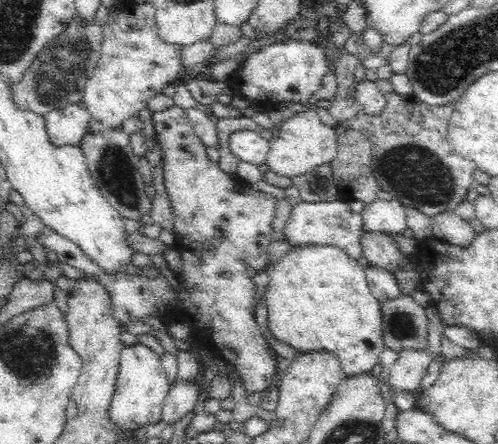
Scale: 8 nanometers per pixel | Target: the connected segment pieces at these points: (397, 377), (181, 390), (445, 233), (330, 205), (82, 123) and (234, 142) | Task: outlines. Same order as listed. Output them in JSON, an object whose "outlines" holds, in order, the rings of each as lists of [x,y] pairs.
{"outlines":[[[[402,348],[389,367],[390,384],[398,390],[419,393],[420,378],[432,363],[432,357],[422,348]]],[[[180,380],[174,381],[163,400],[161,421],[166,426],[174,426],[194,408],[198,399],[198,389],[195,384],[186,384]]],[[[456,211],[434,214],[430,220],[431,235],[436,239],[456,246],[468,246],[476,234],[469,222],[462,219]]],[[[330,200],[330,202],[300,201],[291,210],[283,233],[285,240],[293,247],[304,245],[336,246],[345,250],[352,258],[358,259],[363,250],[360,244],[360,235],[363,228],[361,213],[352,210],[348,202]]],[[[82,100],[54,108],[44,115],[50,142],[56,146],[79,145],[84,132],[90,129],[91,114]]],[[[252,130],[236,131],[229,138],[229,147],[239,160],[259,166],[266,164],[271,153],[271,141]]]]}

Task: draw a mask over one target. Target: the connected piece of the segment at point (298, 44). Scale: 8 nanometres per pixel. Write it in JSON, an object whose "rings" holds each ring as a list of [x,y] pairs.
{"rings":[[[285,40],[285,43],[268,44],[250,54],[237,74],[238,90],[233,89],[234,96],[248,100],[257,100],[264,106],[278,102],[308,103],[321,86],[324,75],[329,71],[322,45],[317,42]]]}

